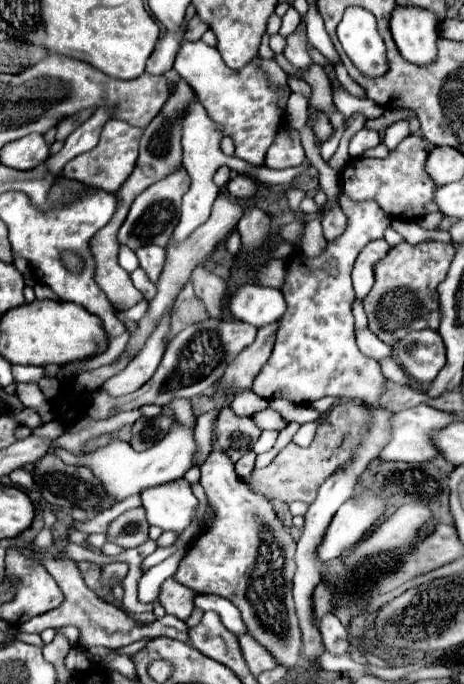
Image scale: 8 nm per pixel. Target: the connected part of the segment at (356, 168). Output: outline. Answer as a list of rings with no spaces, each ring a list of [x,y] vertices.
[[[410,135],[398,145],[398,149],[390,151],[386,159],[370,159],[370,157],[350,159],[348,165],[340,171],[342,193],[348,195],[352,201],[366,201],[366,199],[376,201],[380,209],[392,219],[418,221],[428,213],[438,211],[438,205],[434,205],[434,189],[438,189],[438,185],[430,181],[430,175],[424,169],[426,157],[428,149],[424,139],[418,135]]]

